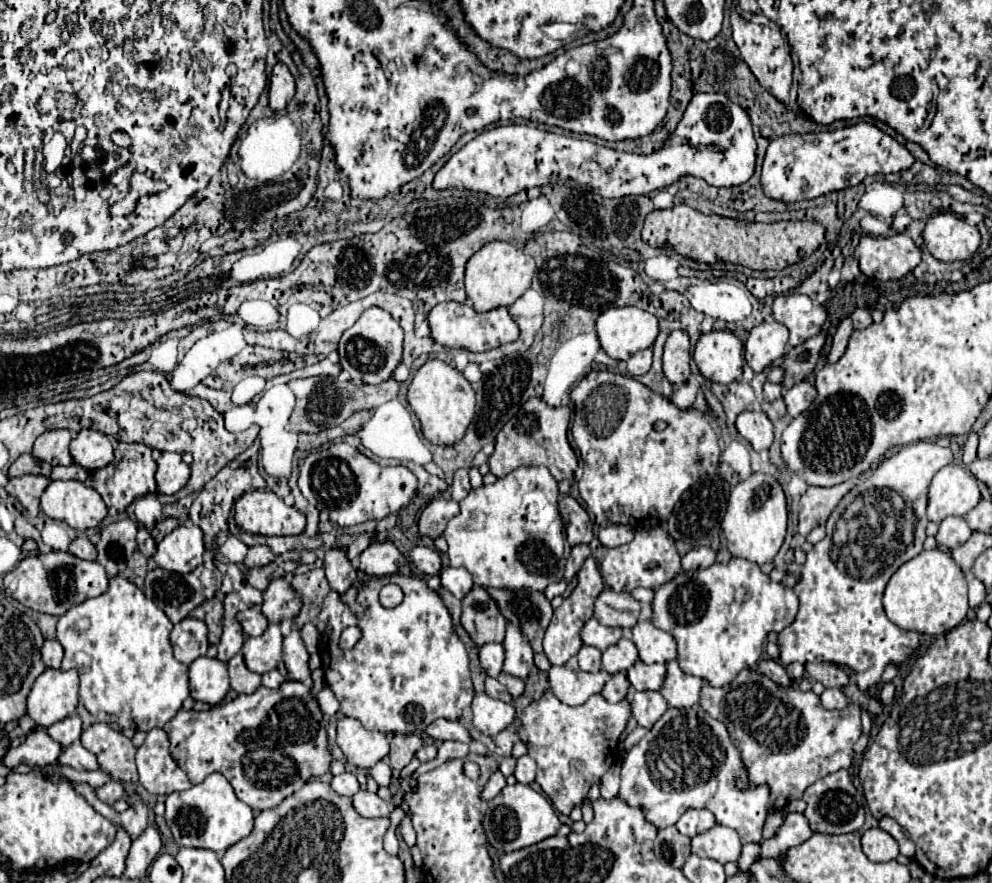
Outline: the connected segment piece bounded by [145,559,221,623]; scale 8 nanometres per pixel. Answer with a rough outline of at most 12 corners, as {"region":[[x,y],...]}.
{"region":[[213,561],[179,575],[153,569],[145,595],[179,623],[221,587]]}

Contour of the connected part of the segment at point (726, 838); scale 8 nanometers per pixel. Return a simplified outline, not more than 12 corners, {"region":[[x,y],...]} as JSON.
{"region":[[723,825],[695,835],[691,851],[719,863],[737,861],[739,835]]}

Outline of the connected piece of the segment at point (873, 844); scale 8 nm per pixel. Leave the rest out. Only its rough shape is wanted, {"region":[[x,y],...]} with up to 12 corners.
{"region":[[867,829],[863,853],[875,861],[893,861],[897,841],[883,829]]}

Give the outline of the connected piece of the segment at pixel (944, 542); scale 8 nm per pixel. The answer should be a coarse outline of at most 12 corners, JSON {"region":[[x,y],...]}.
{"region":[[963,517],[943,519],[937,545],[949,551],[971,537]]}

